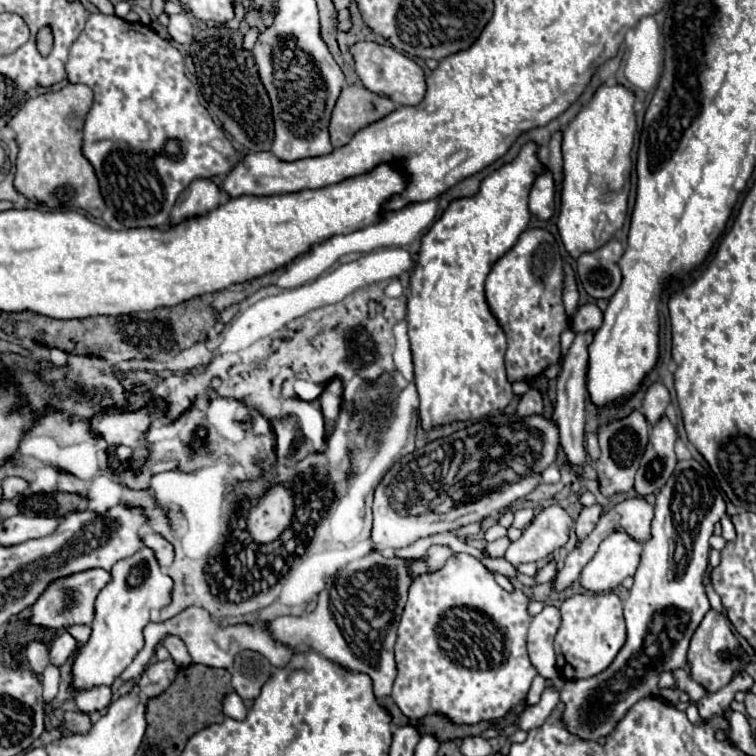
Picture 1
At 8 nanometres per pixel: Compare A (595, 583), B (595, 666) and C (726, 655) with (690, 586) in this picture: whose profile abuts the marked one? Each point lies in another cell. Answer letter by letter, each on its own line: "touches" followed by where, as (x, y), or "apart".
A: touches (639, 559)
B: touches (616, 653)
C: touches (693, 632)

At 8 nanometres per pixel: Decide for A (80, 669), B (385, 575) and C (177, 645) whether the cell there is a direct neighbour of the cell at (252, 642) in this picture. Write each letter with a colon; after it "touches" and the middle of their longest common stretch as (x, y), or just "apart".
A: touches (139, 650)
B: touches (279, 640)
C: touches (182, 640)

